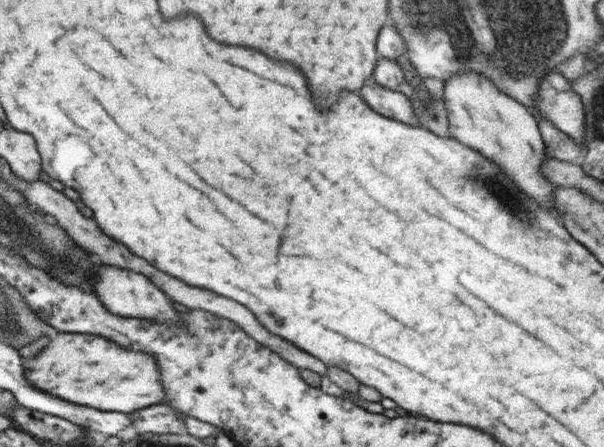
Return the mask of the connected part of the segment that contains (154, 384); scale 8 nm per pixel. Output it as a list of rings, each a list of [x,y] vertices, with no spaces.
[[[59,332],[34,359],[23,359],[24,376],[34,388],[74,405],[130,414],[165,403],[156,358],[122,348],[102,335]]]

